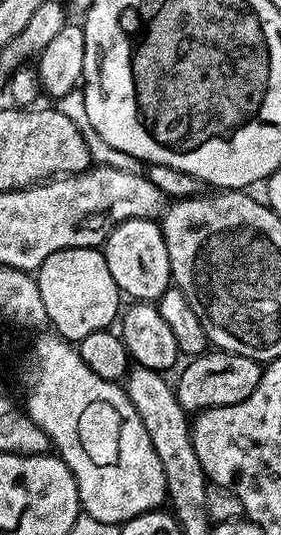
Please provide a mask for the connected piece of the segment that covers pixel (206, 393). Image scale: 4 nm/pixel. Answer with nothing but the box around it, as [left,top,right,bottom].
[174,349,264,413]

